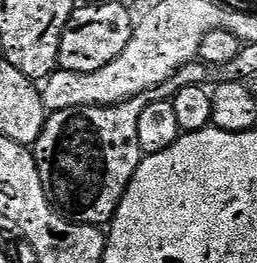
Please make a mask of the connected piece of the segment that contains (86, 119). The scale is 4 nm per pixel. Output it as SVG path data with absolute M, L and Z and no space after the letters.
M153 91L145 92L141 96L132 97L126 103L120 103L112 106L91 106L89 108L76 108L60 110L59 112L51 112L46 117L46 125L40 134L37 144L33 145L32 151L36 158L36 166L40 170L40 182L44 186L44 194L52 197L52 203L61 212L67 220L74 221L78 224L93 224L95 226L109 225L110 221L114 219L116 210L120 206L120 202L126 193L126 187L132 182L132 178L136 174L136 170L140 166L142 157L144 155L142 147L140 146L139 138L139 120L140 110L144 110L144 106L148 106L156 98Z

